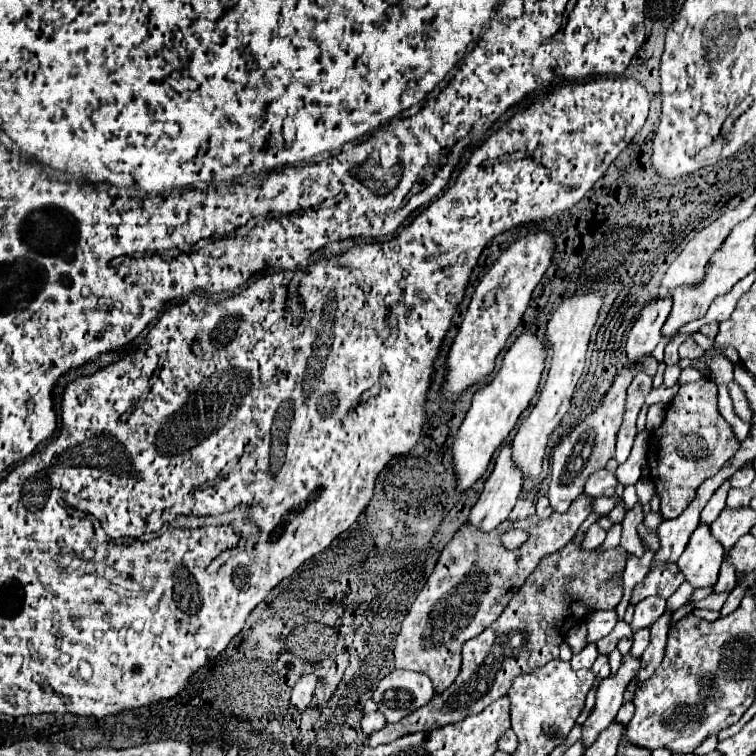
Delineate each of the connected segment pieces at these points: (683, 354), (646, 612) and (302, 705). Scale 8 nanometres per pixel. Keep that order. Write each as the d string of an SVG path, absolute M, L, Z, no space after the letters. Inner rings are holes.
M686 339L680 345L680 359L696 359L704 353L704 349L694 341L694 339Z
M646 597L640 603L636 603L632 629L636 631L638 627L650 627L664 613L664 607L666 607L666 601L662 597Z
M314 673L304 675L304 677L296 683L296 687L294 687L294 691L292 691L292 703L294 703L298 709L306 709L306 707L308 707L316 683L318 683L318 677L316 677Z

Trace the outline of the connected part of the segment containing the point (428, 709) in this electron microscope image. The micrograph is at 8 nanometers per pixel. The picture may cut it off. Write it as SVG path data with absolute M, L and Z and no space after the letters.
M570 541L564 549L546 555L530 573L526 583L514 593L512 601L494 621L494 625L486 627L478 637L464 643L462 671L470 669L470 675L460 673L456 681L444 693L436 693L428 705L416 709L398 723L388 723L384 729L372 733L370 747L392 743L408 733L432 731L450 723L458 723L468 715L484 711L492 701L508 693L512 681L518 675L530 673L558 657L558 647L580 613L586 615L590 607L614 609L620 603L622 581L612 583L612 575L624 571L624 565L624 547L608 551L582 551L580 543Z

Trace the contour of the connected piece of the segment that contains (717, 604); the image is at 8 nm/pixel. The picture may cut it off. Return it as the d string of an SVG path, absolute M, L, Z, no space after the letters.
M712 593L712 595L708 595L706 599L702 599L702 601L698 601L698 603L690 603L692 607L700 607L700 609L710 609L710 611L720 611L722 609L722 605L724 605L724 601L726 601L726 593L722 593L722 595L716 595L716 593Z

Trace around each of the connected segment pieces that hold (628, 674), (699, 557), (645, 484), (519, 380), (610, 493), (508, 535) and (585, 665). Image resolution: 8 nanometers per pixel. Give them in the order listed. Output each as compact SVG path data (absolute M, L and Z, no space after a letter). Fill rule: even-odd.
M628 653L624 655L624 661L618 673L614 677L600 681L594 713L590 713L586 723L582 725L584 749L588 749L596 741L600 731L604 731L616 719L616 713L622 707L626 685L636 677L638 671L640 671L640 661Z
M698 525L678 559L678 567L692 587L712 587L718 579L722 557L724 547L712 537L710 527Z
M642 477L642 479L636 483L636 493L638 501L640 501L642 505L648 505L648 503L652 501L652 497L654 497L655 493L654 482L652 479Z
M530 333L520 335L512 343L512 347L506 351L502 359L502 367L494 375L494 379L474 393L472 405L452 445L452 469L454 469L454 479L456 479L454 489L458 493L464 493L466 489L472 487L474 481L482 477L494 451L506 441L506 437L516 427L518 417L528 409L532 397L536 395L538 383L540 383L540 375L544 369L544 357L546 357L546 351L534 335Z
M602 469L602 471L594 473L588 479L588 483L586 483L586 495L590 495L590 497L614 497L616 485L618 485L616 475L612 475L610 471Z
M512 529L512 531L506 531L500 540L506 549L514 550L518 547L522 546L528 539L528 534L524 533L524 531L516 531L516 529Z
M588 643L588 645L584 647L584 651L580 651L580 653L576 653L576 655L572 657L570 665L572 665L574 669L590 669L590 667L594 665L596 657L598 657L598 649L596 649L596 645Z

